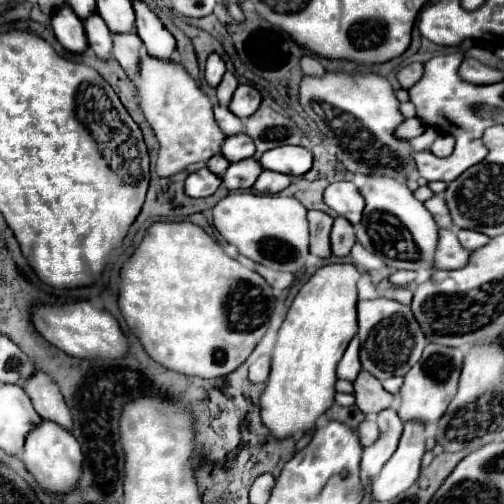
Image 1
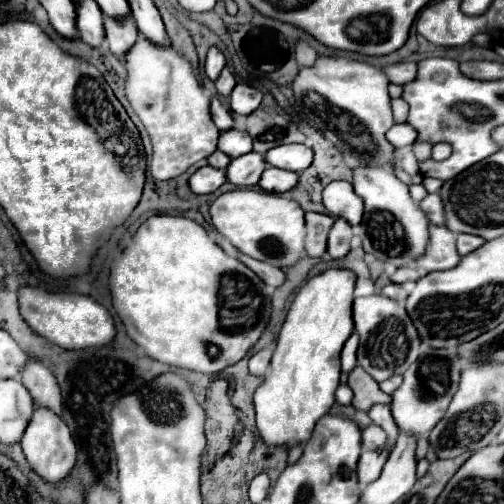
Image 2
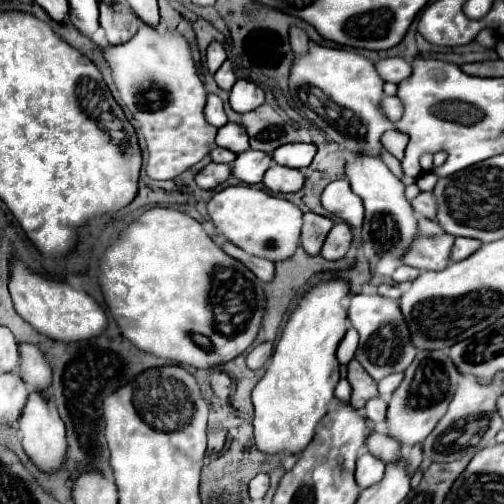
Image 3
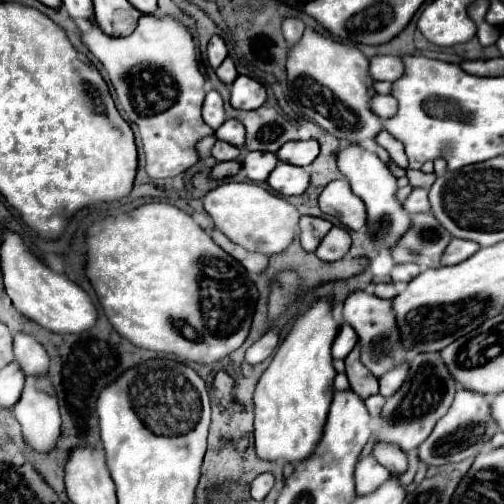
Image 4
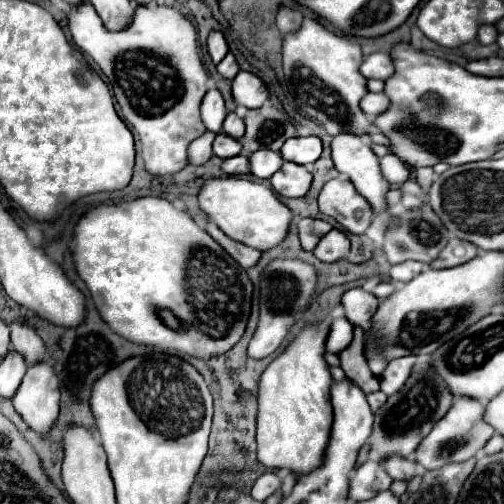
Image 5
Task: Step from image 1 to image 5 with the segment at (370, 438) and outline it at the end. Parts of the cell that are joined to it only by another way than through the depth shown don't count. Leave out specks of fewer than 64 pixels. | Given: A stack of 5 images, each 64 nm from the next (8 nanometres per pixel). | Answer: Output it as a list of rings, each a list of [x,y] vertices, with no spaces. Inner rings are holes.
[[[388,456],[388,460],[384,460],[384,470],[392,480],[410,480],[416,474],[416,464],[402,456]]]

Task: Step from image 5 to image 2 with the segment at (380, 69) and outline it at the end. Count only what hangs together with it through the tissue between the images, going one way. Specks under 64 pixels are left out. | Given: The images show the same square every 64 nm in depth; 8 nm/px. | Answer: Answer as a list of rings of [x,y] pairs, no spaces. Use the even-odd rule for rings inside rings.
[[[398,62],[398,64],[390,64],[384,68],[384,74],[388,76],[388,80],[400,86],[412,82],[416,78],[416,72],[418,72],[416,62]]]

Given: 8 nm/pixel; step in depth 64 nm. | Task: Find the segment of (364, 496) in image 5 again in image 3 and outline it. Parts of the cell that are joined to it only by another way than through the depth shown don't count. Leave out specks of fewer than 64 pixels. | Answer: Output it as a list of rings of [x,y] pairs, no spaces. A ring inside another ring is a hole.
[[[362,454],[356,462],[356,482],[360,488],[368,488],[382,480],[384,476],[384,462],[376,460],[372,454]]]

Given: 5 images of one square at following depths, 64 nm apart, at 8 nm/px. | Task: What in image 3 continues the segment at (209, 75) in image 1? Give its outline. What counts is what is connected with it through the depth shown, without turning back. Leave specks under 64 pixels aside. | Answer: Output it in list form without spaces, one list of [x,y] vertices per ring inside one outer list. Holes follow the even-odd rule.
[[[212,42],[212,44],[208,46],[208,56],[206,56],[208,72],[210,72],[210,74],[216,74],[216,72],[218,72],[218,68],[224,64],[224,60],[226,60],[226,52],[224,52],[222,44]]]

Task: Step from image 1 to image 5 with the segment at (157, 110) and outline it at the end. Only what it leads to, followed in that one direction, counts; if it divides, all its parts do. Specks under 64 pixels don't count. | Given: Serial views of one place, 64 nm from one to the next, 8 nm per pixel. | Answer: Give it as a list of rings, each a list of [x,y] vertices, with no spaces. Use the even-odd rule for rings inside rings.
[[[84,2],[76,8],[64,6],[64,10],[68,12],[68,26],[76,46],[82,48],[88,56],[92,56],[96,64],[102,68],[102,72],[108,76],[126,122],[132,124],[136,132],[140,134],[142,158],[144,158],[146,170],[152,176],[176,174],[188,164],[188,152],[186,152],[188,144],[206,132],[200,120],[200,102],[206,94],[208,76],[198,58],[196,30],[176,8],[166,8],[158,4],[148,4],[148,6],[134,4],[134,6],[136,6],[136,12],[134,12],[132,26],[128,26],[122,32],[106,30],[90,2]]]

